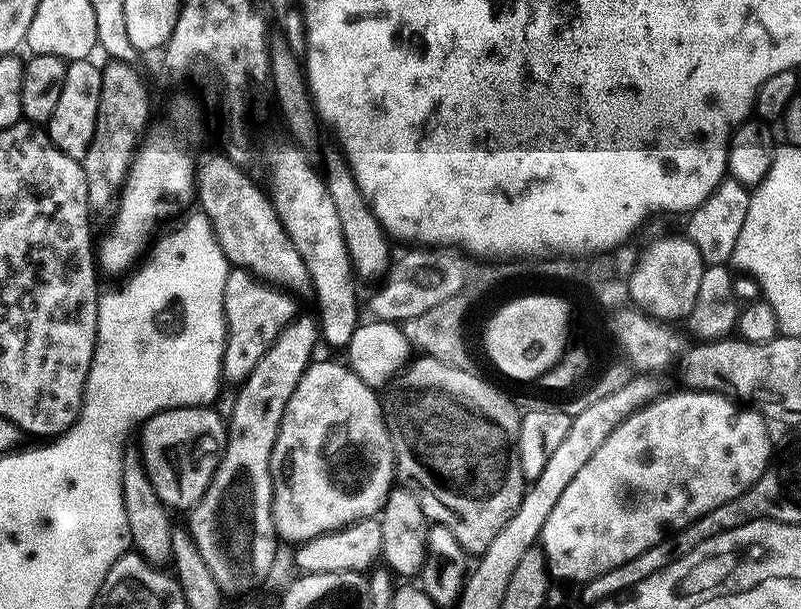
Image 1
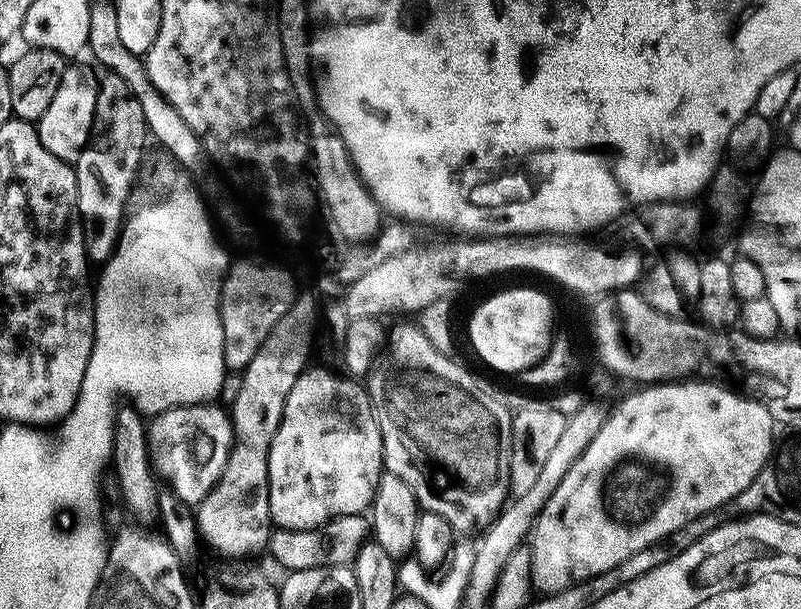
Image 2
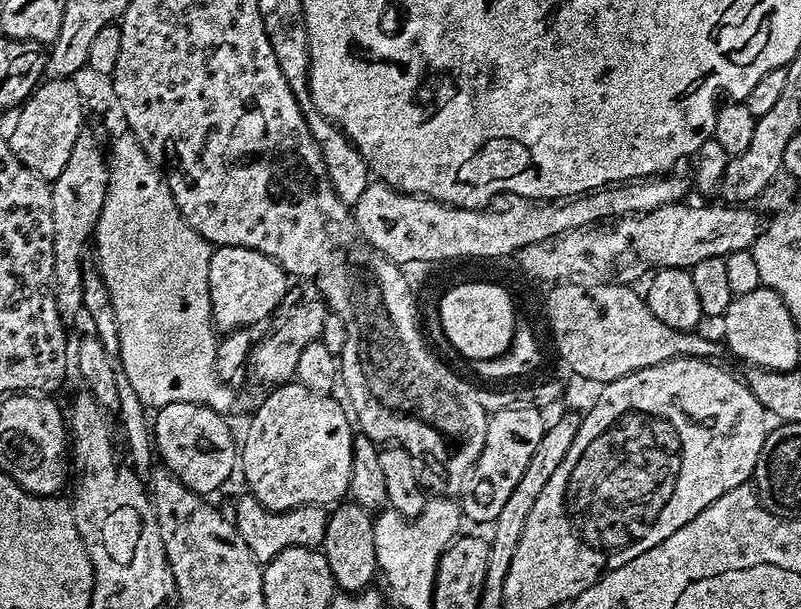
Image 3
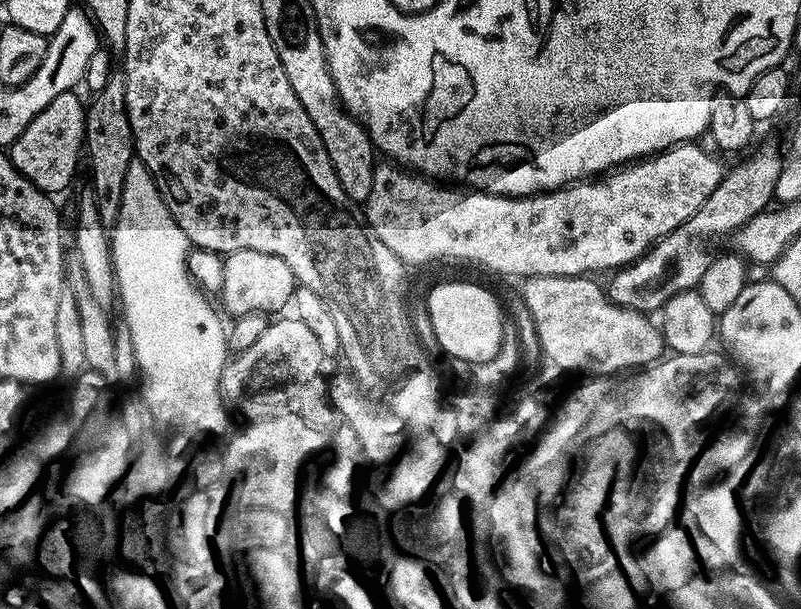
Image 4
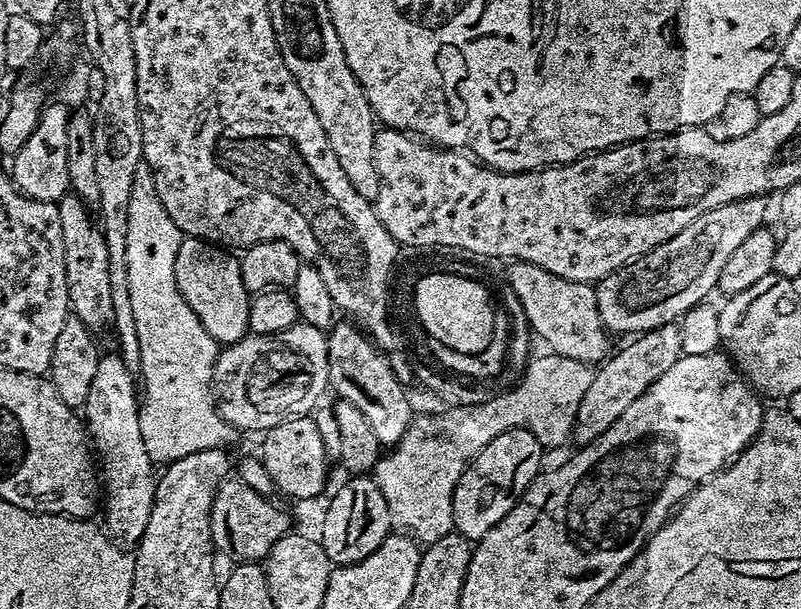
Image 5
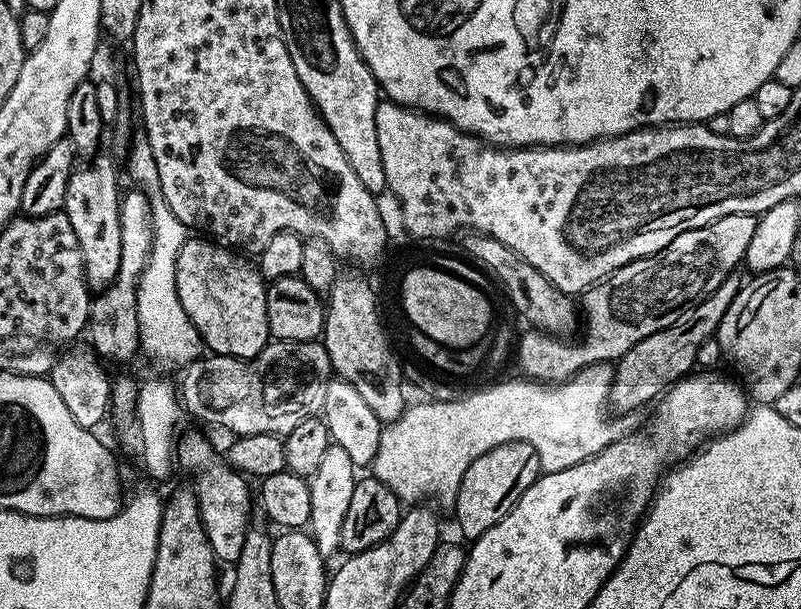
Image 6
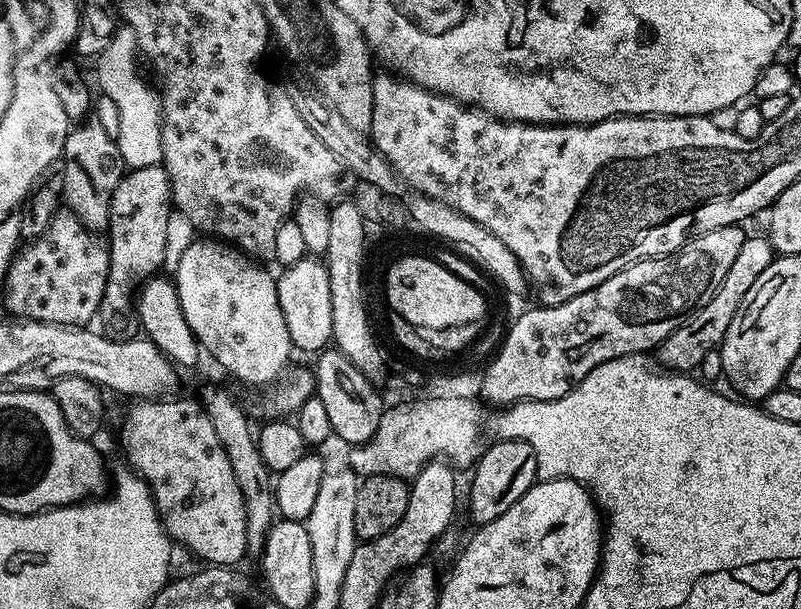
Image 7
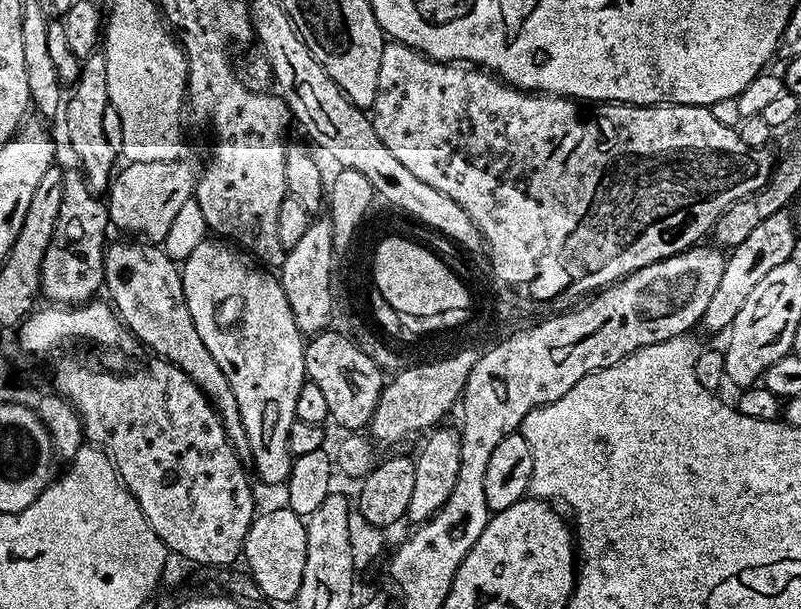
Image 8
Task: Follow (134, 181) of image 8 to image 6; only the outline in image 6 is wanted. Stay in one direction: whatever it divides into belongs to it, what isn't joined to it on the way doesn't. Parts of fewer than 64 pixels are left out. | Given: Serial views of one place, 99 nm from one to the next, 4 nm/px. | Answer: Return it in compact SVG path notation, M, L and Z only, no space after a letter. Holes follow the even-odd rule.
M134 188L121 197L119 226L122 233L122 255L118 274L110 287L97 293L89 305L89 324L86 329L89 343L105 361L124 362L140 348L140 323L137 318L137 282L152 249L152 223L149 200L141 189Z

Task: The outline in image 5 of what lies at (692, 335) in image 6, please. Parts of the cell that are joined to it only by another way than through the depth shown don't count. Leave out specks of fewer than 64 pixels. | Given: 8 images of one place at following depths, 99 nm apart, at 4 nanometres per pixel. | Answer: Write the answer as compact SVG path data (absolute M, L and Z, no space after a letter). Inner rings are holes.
M679 323L663 324L649 332L639 333L636 344L628 344L616 354L611 353L593 373L590 387L582 396L576 408L572 427L572 440L579 447L592 444L610 425L625 413L627 406L640 397L653 382L674 366L677 358L683 355L682 334Z

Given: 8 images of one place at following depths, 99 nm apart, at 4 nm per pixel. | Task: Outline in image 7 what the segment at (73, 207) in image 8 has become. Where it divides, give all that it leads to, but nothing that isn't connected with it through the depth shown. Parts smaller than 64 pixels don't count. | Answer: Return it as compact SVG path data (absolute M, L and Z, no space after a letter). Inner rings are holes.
M57 211L45 232L27 241L8 264L8 272L2 277L5 310L13 312L16 315L13 317L24 322L37 320L43 324L64 324L68 328L91 325L100 311L107 282L109 249L103 243L100 245L100 239L99 235L89 232L88 227L73 212Z

